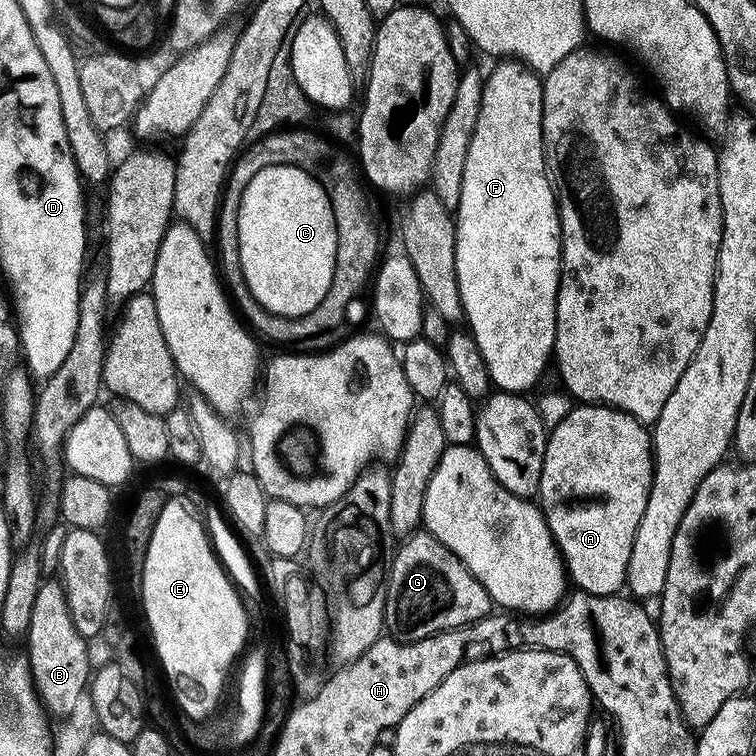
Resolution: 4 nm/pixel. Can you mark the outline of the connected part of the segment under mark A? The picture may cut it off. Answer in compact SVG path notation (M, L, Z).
M577 403L572 412L566 414L562 422L548 433L546 458L542 466L542 478L538 493L538 504L544 514L548 529L556 539L556 546L564 558L564 566L571 583L581 592L588 592L591 596L614 596L625 587L628 578L628 563L634 546L634 534L638 530L638 522L642 522L642 514L646 510L646 502L652 485L652 438L649 429L639 420L635 420L629 412L621 408L609 408L606 404Z

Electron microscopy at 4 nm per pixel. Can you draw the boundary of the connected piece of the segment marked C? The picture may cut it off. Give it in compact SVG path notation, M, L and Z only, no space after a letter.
M273 164L260 170L240 197L237 228L243 278L261 309L275 316L301 316L316 309L325 298L336 269L335 209L330 206L327 189L319 179L314 180L309 174L307 169L291 164Z

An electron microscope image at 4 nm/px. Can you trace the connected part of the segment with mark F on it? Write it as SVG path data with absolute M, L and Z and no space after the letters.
M504 58L499 61L500 64L492 73L487 73L484 81L484 89L482 90L482 106L478 114L478 126L474 130L474 138L470 144L470 154L466 156L466 170L462 176L462 194L460 195L460 204L454 210L454 219L456 222L456 269L458 270L458 290L462 294L462 306L466 317L467 327L470 329L472 336L478 342L482 350L482 358L488 367L488 373L492 379L493 385L501 392L519 392L527 393L527 388L532 388L540 380L540 375L544 372L544 367L550 364L554 356L556 347L556 295L558 294L558 286L560 285L560 209L556 203L556 194L554 191L553 181L550 179L549 169L546 167L546 153L544 151L544 85L541 77L533 72L526 64L520 63L515 58Z

